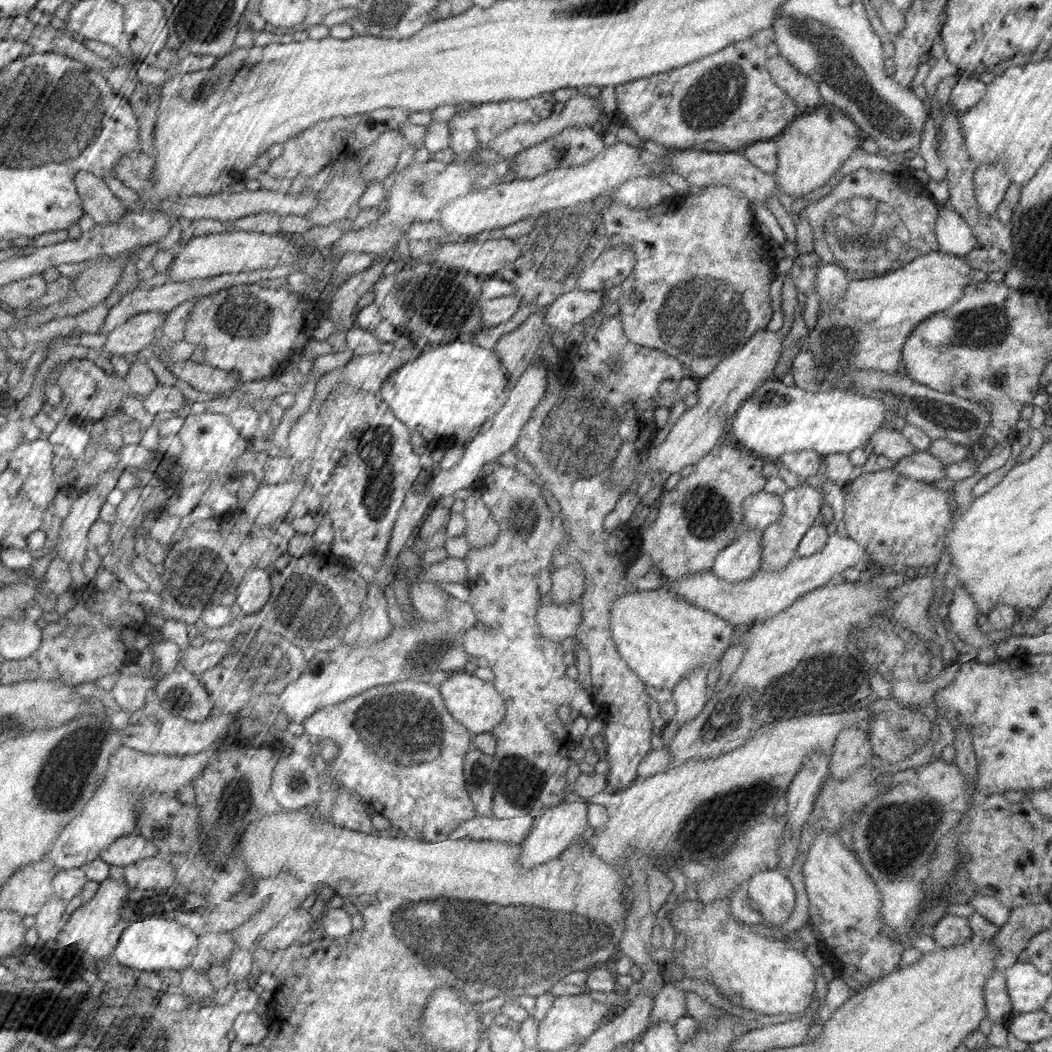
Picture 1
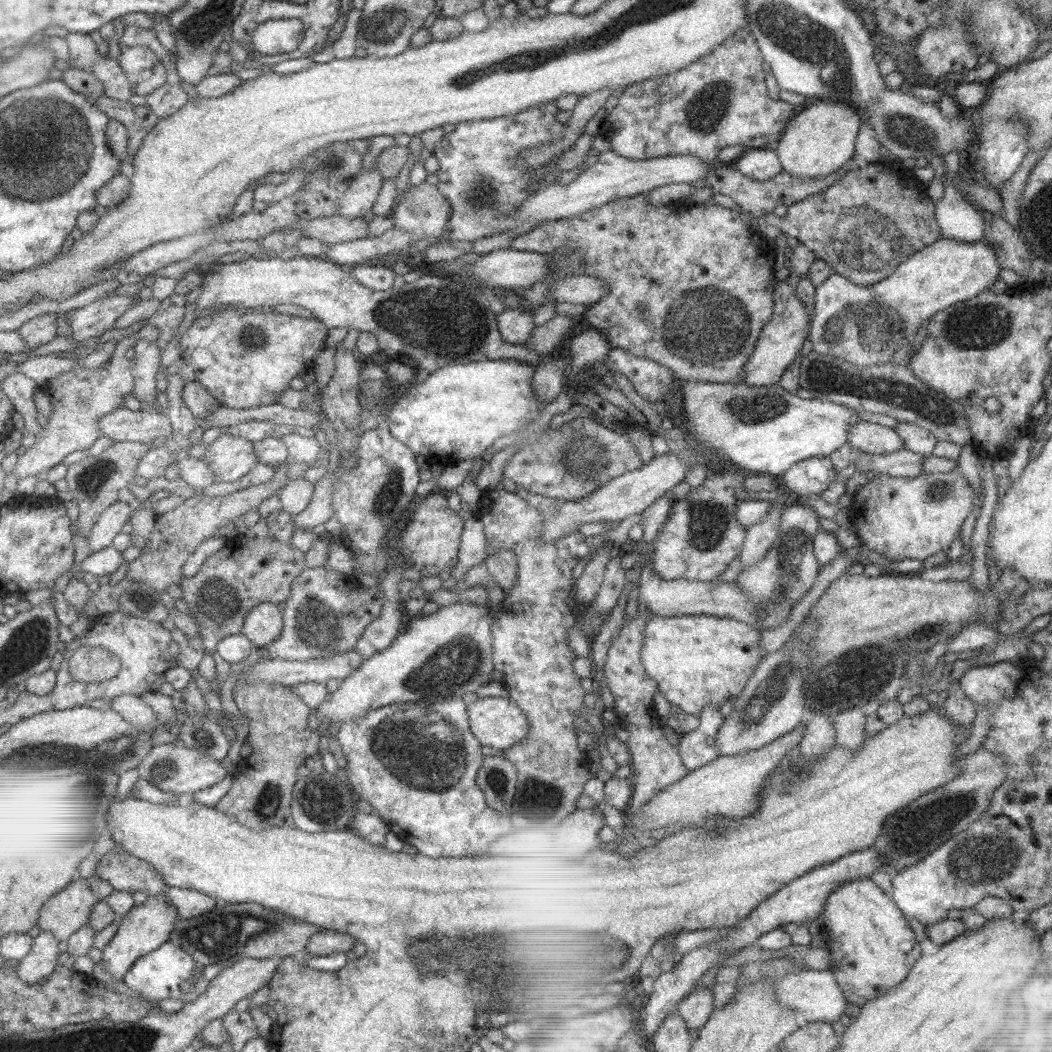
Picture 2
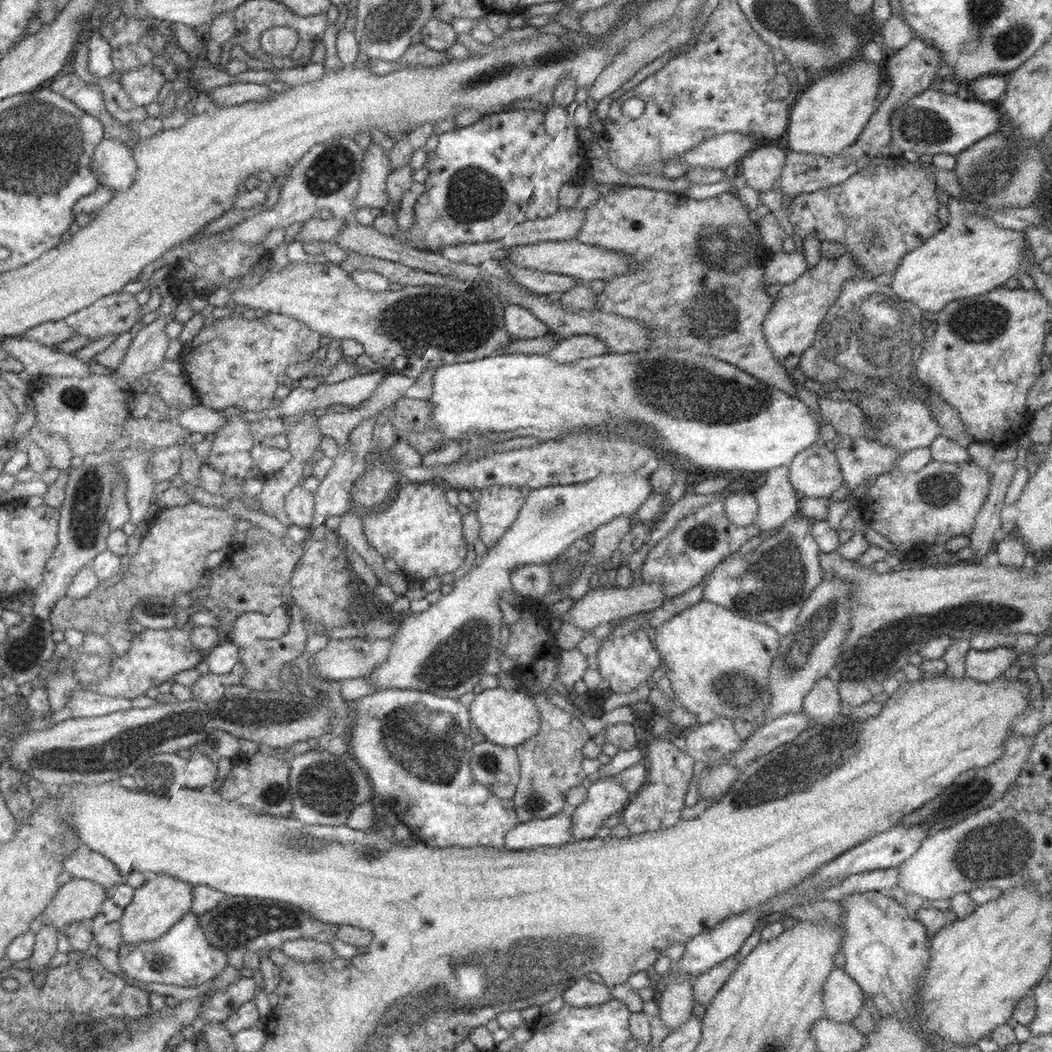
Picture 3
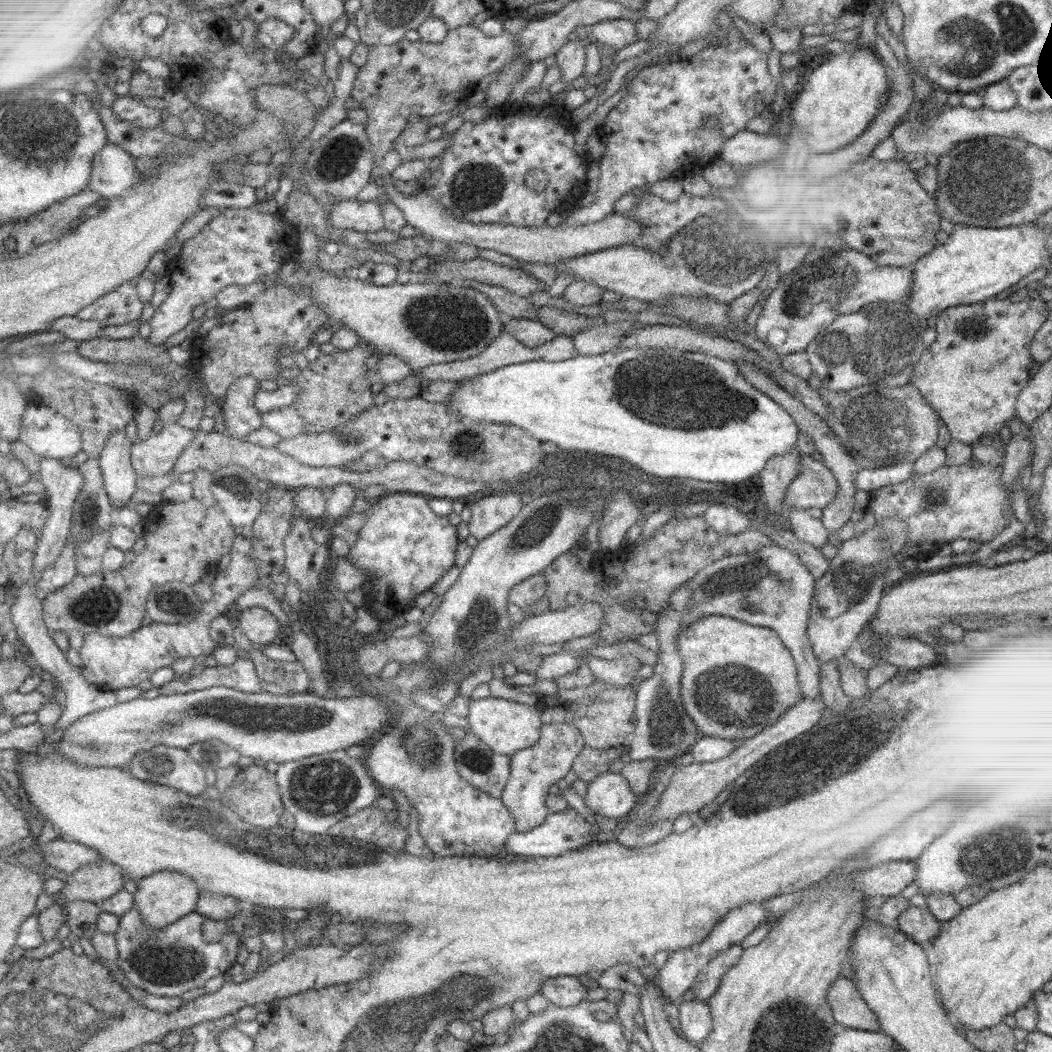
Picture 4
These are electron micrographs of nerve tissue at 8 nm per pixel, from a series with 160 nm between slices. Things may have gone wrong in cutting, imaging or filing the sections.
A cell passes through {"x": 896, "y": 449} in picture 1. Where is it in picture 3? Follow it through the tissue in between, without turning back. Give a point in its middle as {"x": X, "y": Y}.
{"x": 847, "y": 419}

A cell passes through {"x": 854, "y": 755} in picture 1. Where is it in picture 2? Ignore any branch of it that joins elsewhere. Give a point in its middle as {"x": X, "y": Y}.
{"x": 849, "y": 724}

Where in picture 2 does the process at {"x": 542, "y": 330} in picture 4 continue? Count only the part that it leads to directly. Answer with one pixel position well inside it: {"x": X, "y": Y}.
{"x": 516, "y": 327}

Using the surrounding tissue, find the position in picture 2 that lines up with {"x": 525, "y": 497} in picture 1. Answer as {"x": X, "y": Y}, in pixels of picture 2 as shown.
{"x": 536, "y": 514}

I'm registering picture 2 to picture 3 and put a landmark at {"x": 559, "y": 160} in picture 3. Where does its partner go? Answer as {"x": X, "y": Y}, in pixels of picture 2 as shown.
{"x": 555, "y": 166}

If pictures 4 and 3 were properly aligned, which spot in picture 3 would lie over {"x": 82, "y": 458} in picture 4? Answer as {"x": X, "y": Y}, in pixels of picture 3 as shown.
{"x": 78, "y": 464}

